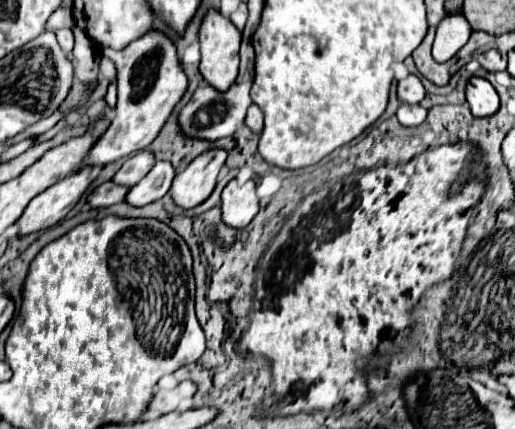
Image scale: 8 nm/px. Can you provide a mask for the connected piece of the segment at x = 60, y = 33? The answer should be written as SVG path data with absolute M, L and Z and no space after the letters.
M64 28L64 30L56 30L56 38L58 38L58 44L70 52L72 46L74 46L74 36L72 36L72 30L70 28Z

